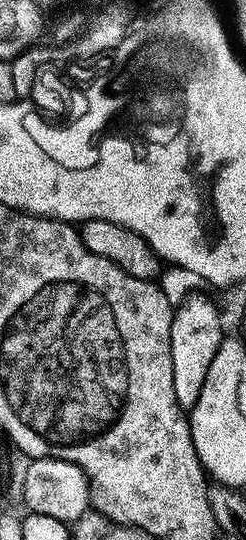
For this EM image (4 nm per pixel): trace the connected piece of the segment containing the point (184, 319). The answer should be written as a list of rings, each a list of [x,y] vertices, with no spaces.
[[[191,298],[188,302],[178,303],[171,333],[171,351],[173,384],[180,407],[189,408],[197,404],[197,396],[201,396],[201,384],[205,384],[205,375],[209,372],[209,364],[213,364],[213,356],[217,356],[217,348],[224,337],[219,310],[209,299]]]

